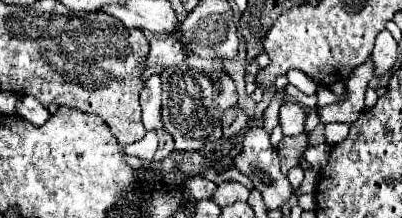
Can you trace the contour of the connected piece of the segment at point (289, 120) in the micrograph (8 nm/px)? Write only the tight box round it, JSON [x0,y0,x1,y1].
[279,102,307,136]

